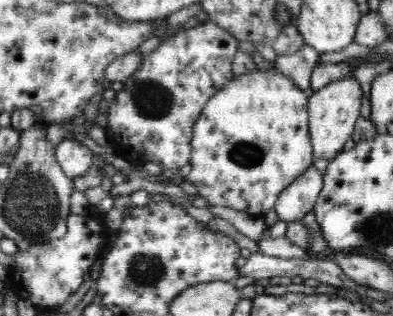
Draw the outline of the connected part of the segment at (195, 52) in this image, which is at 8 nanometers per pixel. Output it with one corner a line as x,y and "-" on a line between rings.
211,21
198,23
196,27
183,29
160,43
152,53
143,57
131,77
124,80
121,92
116,94
108,109
108,124
101,130
102,140
109,143
117,155
129,163
152,161
163,169
180,169
190,163
193,126
205,104
233,76
233,57
239,49
238,40
225,28

